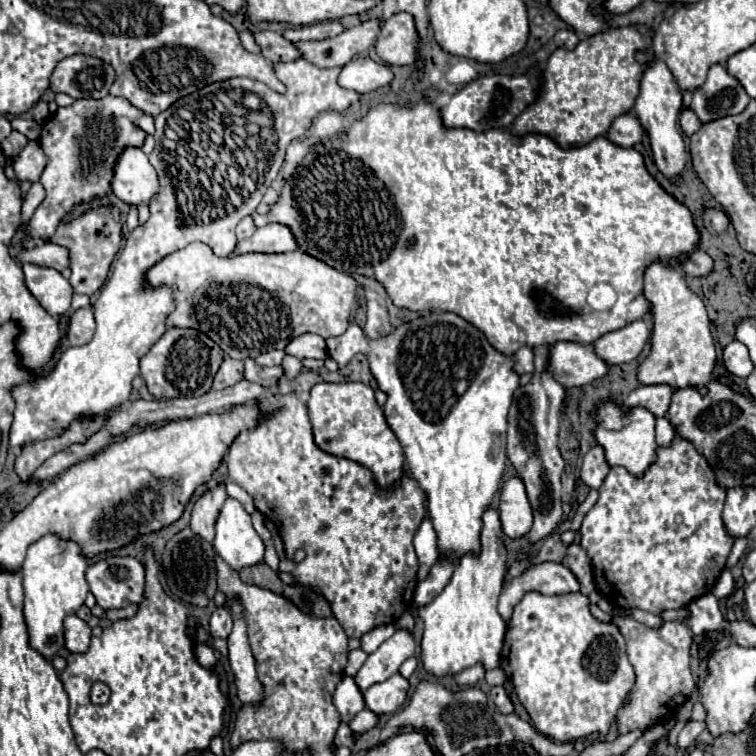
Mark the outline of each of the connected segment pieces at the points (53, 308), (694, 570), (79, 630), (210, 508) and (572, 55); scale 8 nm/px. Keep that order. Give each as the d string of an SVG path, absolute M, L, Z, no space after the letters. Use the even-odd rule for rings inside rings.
M25 263L23 273L25 273L27 289L49 315L59 317L71 311L73 287L59 271Z
M677 435L671 447L659 447L657 457L643 479L633 477L623 467L611 467L599 489L597 503L581 525L581 547L591 561L597 591L613 607L643 609L653 615L665 609L681 609L695 601L695 597L707 595L733 547L733 537L727 535L721 519L725 489L715 483L715 475L705 457Z
M77 615L65 617L65 647L71 653L85 653L89 649L91 627Z
M219 485L217 489L207 491L205 495L201 495L193 507L191 513L191 531L199 537L203 537L203 541L213 543L215 537L215 521L219 517L219 509L223 507L223 501L227 499L225 493L225 485Z
M619 27L587 37L573 51L555 49L543 69L543 97L511 123L511 133L517 137L541 133L563 149L607 135L613 119L627 113L639 95L643 67L635 61L635 53L641 49L651 51L651 37L641 35L637 27Z

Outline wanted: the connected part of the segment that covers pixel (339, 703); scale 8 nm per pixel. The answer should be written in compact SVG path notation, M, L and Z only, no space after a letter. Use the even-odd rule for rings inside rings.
M343 677L343 681L339 683L339 687L333 693L333 703L337 707L337 711L341 713L343 721L351 721L359 711L365 709L365 701L363 701L363 693L361 689L355 685L353 677Z

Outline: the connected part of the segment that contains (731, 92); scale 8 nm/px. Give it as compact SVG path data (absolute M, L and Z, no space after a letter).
M713 65L707 73L703 87L693 93L689 109L701 119L701 123L707 123L741 113L749 101L751 97L745 93L739 81L731 77L725 67Z

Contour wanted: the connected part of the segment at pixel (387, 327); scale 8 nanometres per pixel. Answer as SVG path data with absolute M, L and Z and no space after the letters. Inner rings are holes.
M367 301L367 323L365 333L369 339L379 339L391 333L391 323L387 311L377 301Z

